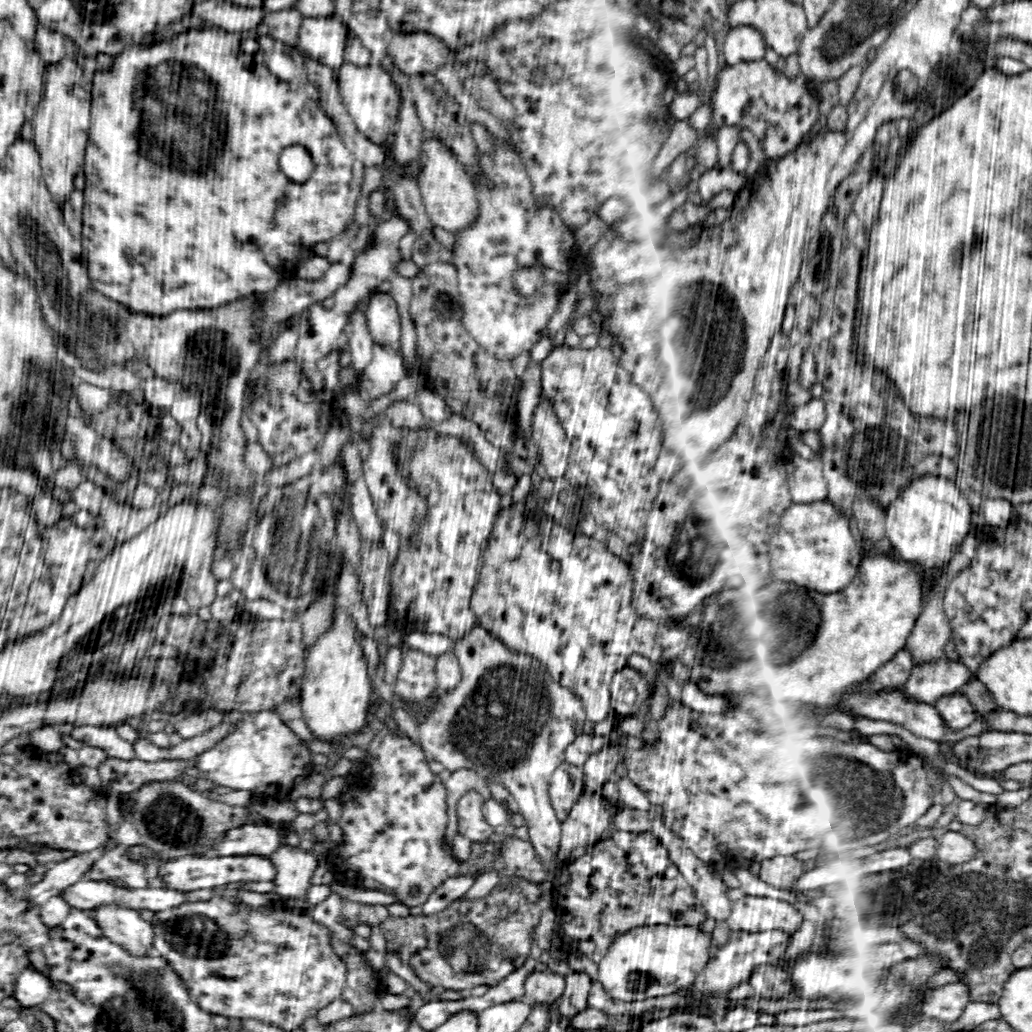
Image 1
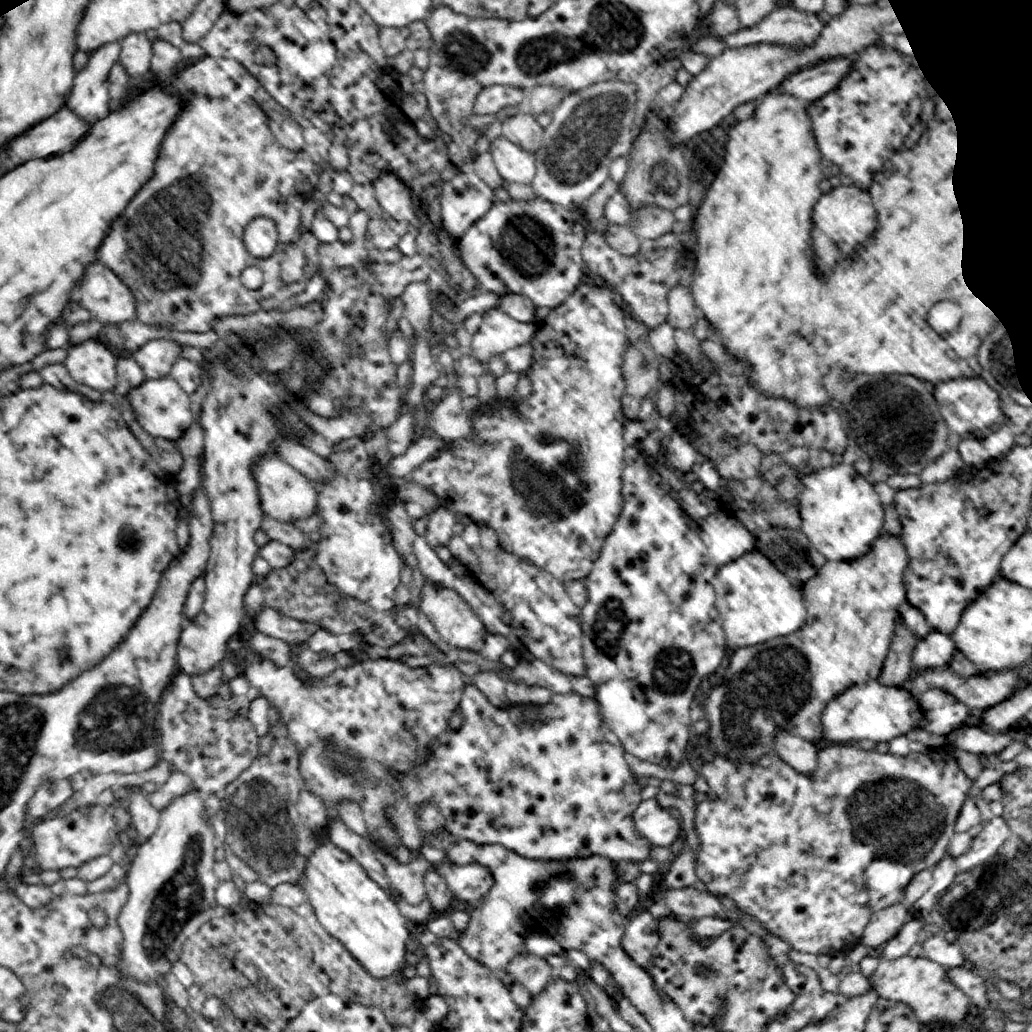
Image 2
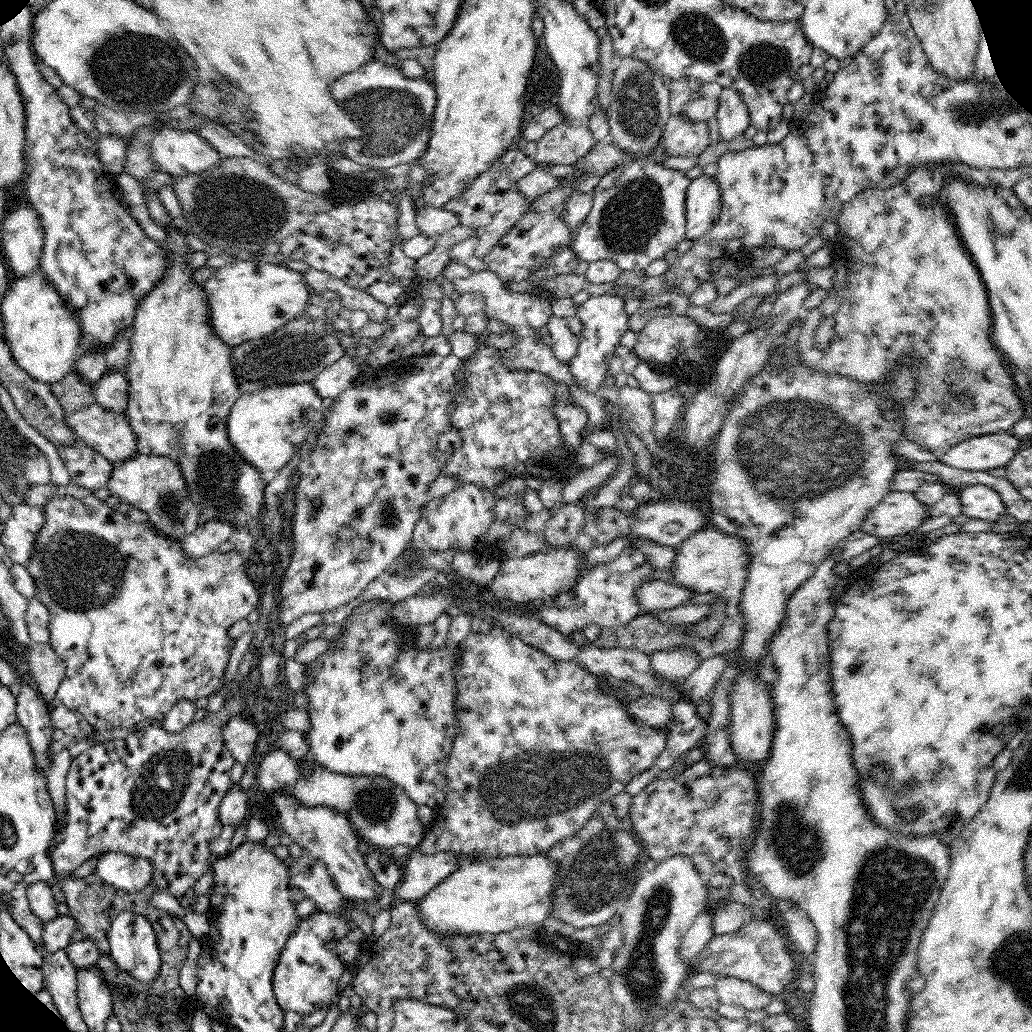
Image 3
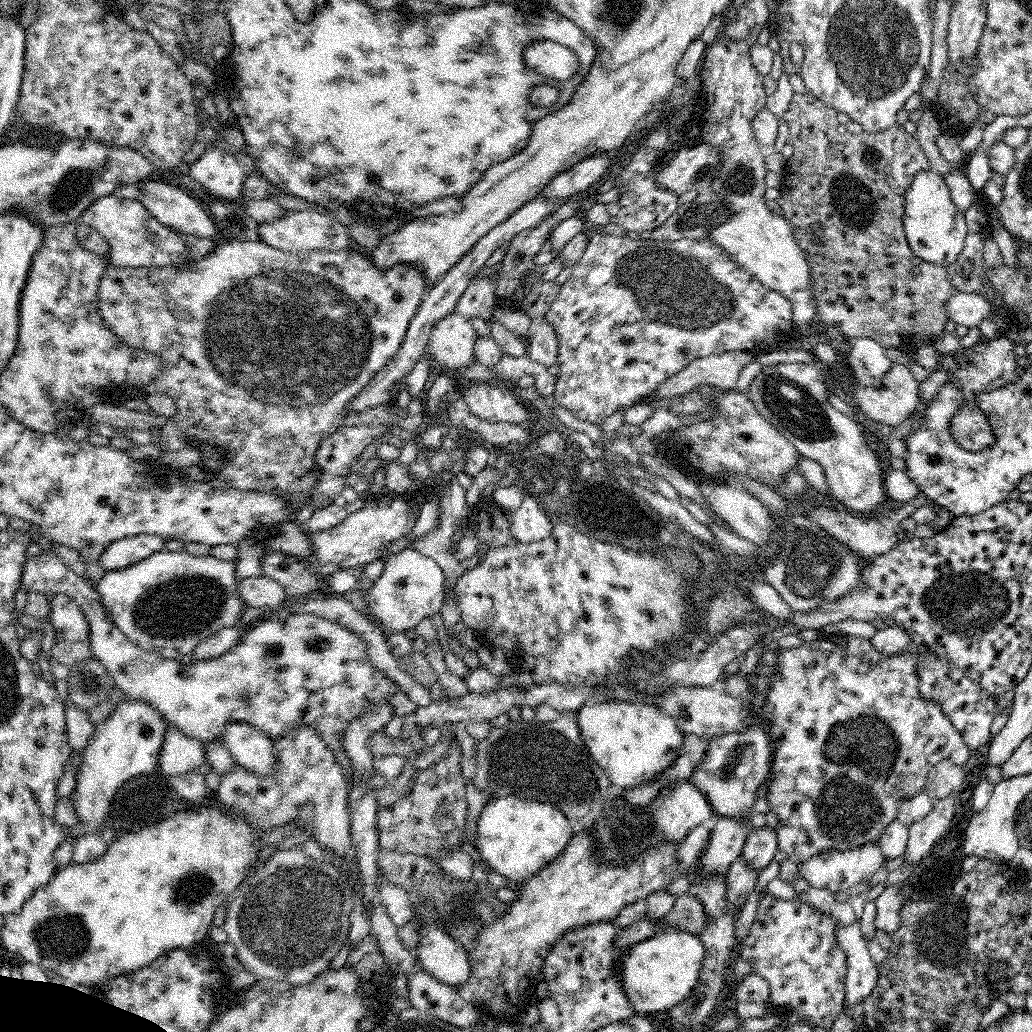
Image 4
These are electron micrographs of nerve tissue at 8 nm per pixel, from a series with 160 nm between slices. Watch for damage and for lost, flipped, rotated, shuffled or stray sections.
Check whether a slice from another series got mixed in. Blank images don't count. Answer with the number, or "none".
none

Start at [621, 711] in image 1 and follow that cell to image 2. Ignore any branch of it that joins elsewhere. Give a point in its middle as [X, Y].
[657, 826]

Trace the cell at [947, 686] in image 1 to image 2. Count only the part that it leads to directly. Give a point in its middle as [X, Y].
[935, 650]

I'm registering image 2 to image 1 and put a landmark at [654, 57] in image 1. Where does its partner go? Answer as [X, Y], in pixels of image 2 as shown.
[373, 264]

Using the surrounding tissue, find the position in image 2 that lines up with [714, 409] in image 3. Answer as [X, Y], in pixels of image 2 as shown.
[358, 367]

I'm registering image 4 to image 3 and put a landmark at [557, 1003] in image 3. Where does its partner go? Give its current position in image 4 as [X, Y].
[834, 167]

